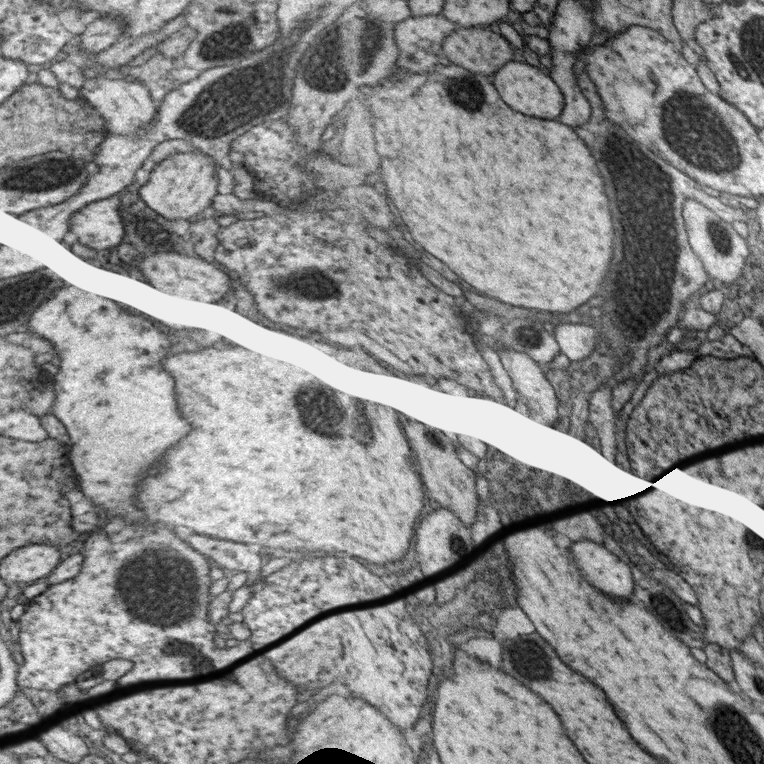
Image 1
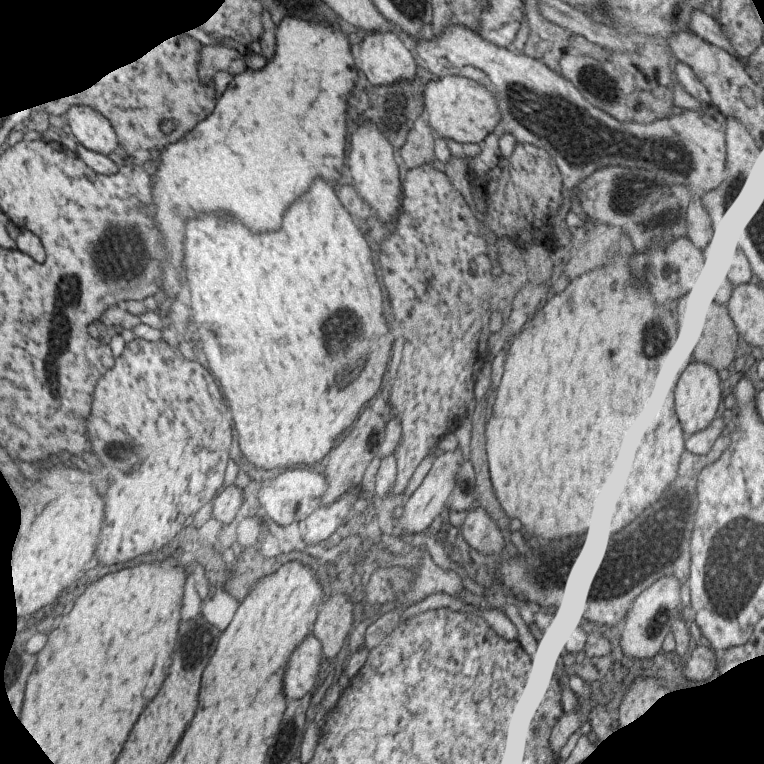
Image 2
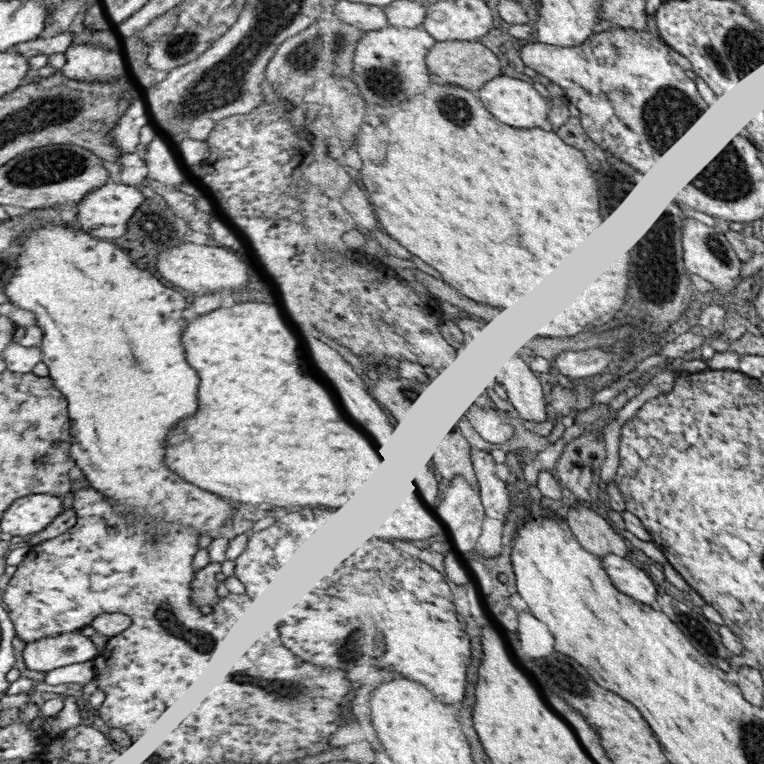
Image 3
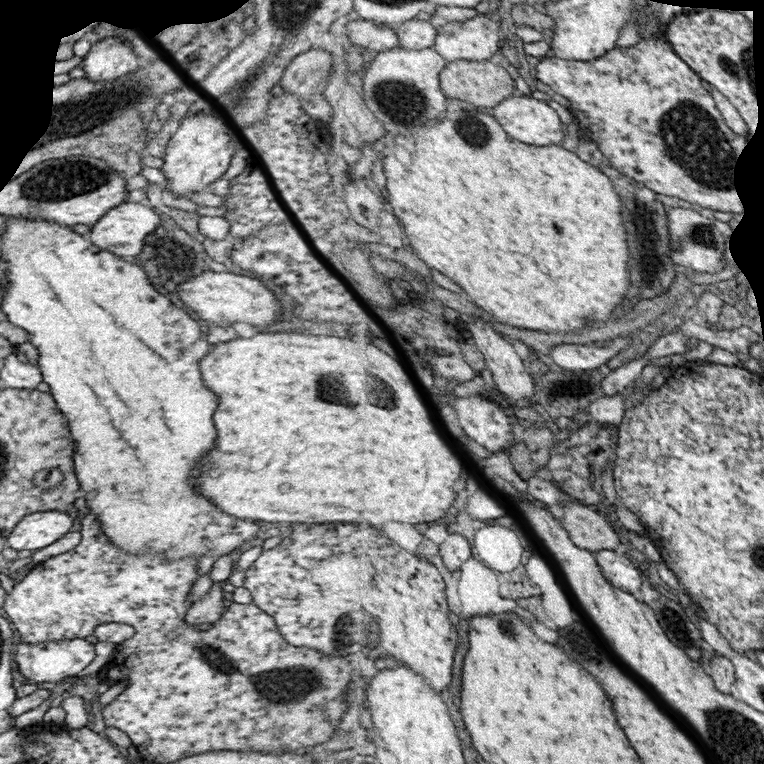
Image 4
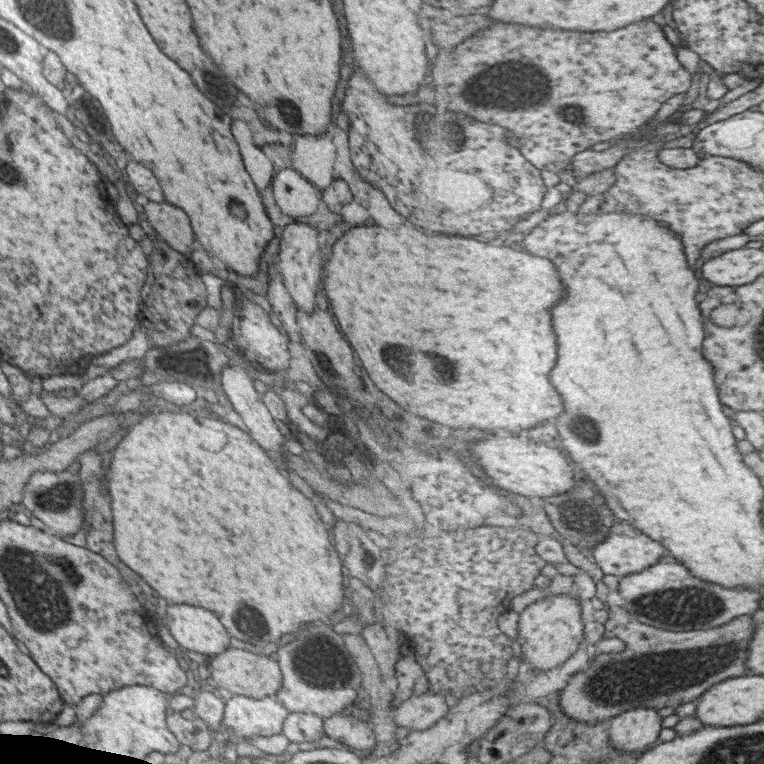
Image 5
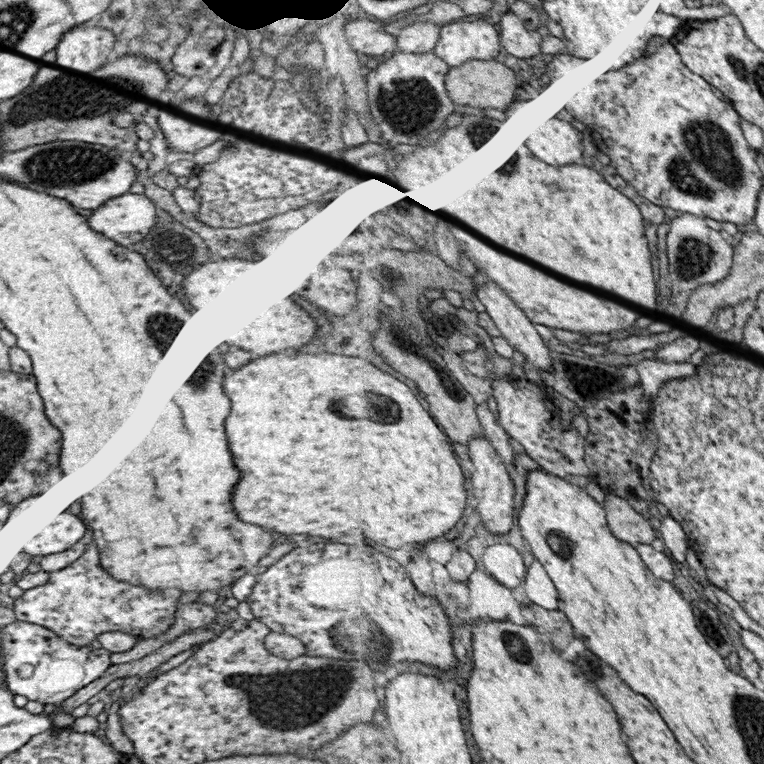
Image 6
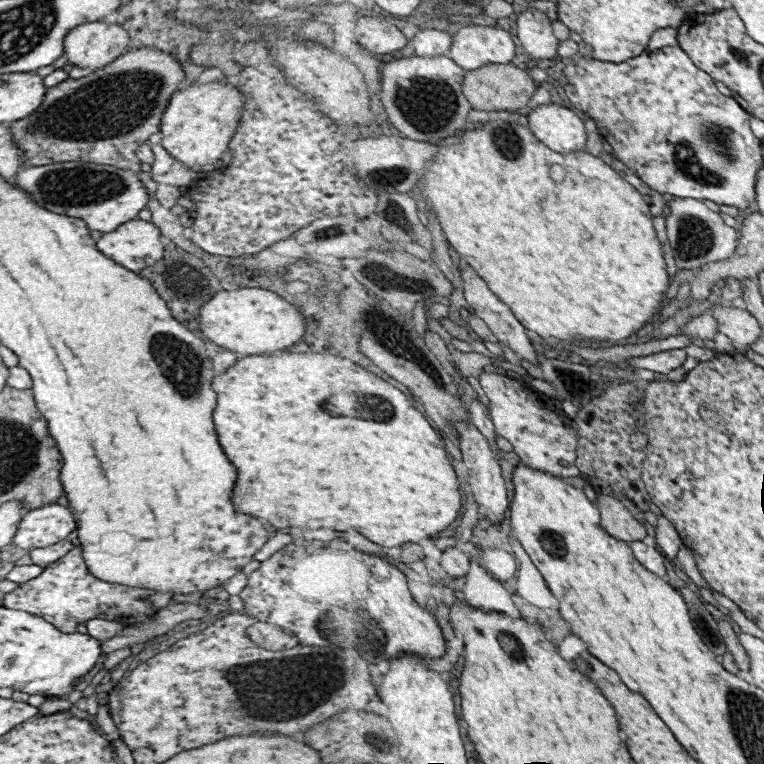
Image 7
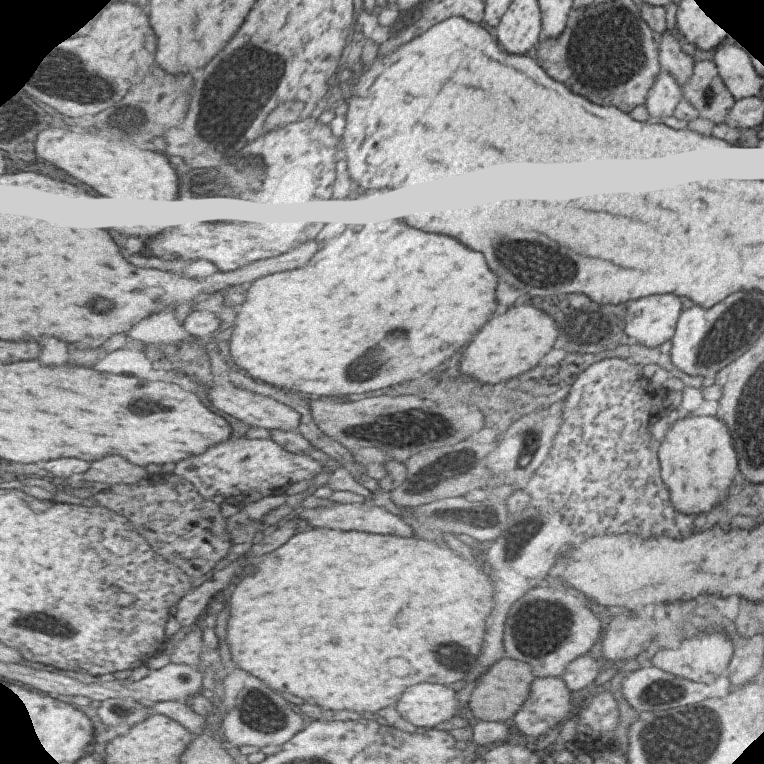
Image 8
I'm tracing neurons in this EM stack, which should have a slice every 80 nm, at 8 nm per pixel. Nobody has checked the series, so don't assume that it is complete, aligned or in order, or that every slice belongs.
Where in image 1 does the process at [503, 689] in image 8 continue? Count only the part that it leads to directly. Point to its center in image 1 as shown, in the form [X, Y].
[482, 51]

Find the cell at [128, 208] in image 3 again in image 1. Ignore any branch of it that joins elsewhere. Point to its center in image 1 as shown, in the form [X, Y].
[99, 225]

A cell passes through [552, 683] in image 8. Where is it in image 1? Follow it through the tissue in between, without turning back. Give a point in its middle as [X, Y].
[476, 5]

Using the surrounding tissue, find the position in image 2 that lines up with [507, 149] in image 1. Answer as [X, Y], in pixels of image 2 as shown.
[626, 390]

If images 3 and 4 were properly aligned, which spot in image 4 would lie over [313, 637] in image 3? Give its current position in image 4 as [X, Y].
[305, 626]

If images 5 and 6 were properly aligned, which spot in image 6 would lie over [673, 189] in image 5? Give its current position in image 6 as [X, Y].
[122, 611]

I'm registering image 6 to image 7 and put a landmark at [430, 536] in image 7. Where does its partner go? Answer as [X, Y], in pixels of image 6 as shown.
[440, 538]

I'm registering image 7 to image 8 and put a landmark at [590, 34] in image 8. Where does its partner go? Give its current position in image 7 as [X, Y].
[1, 471]

